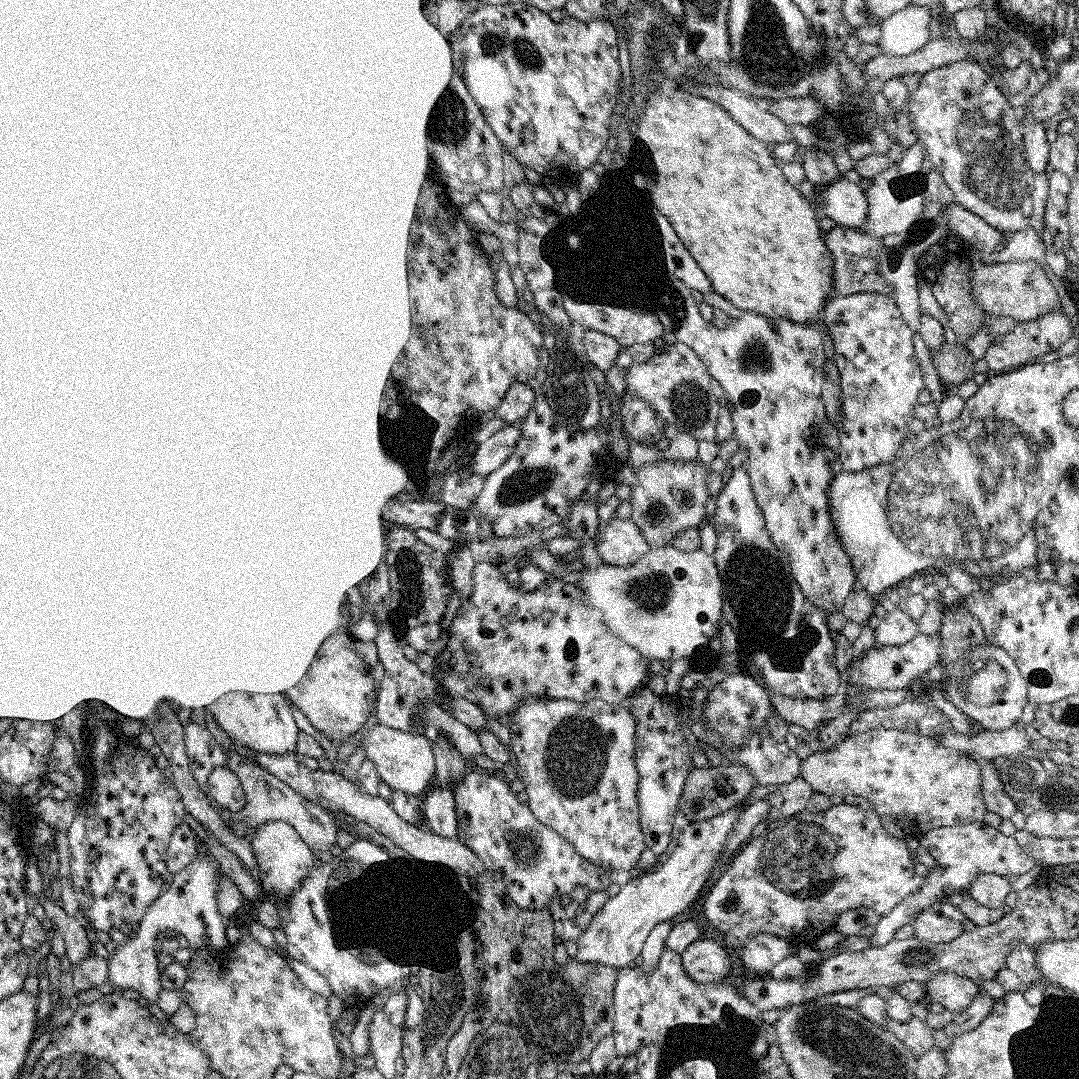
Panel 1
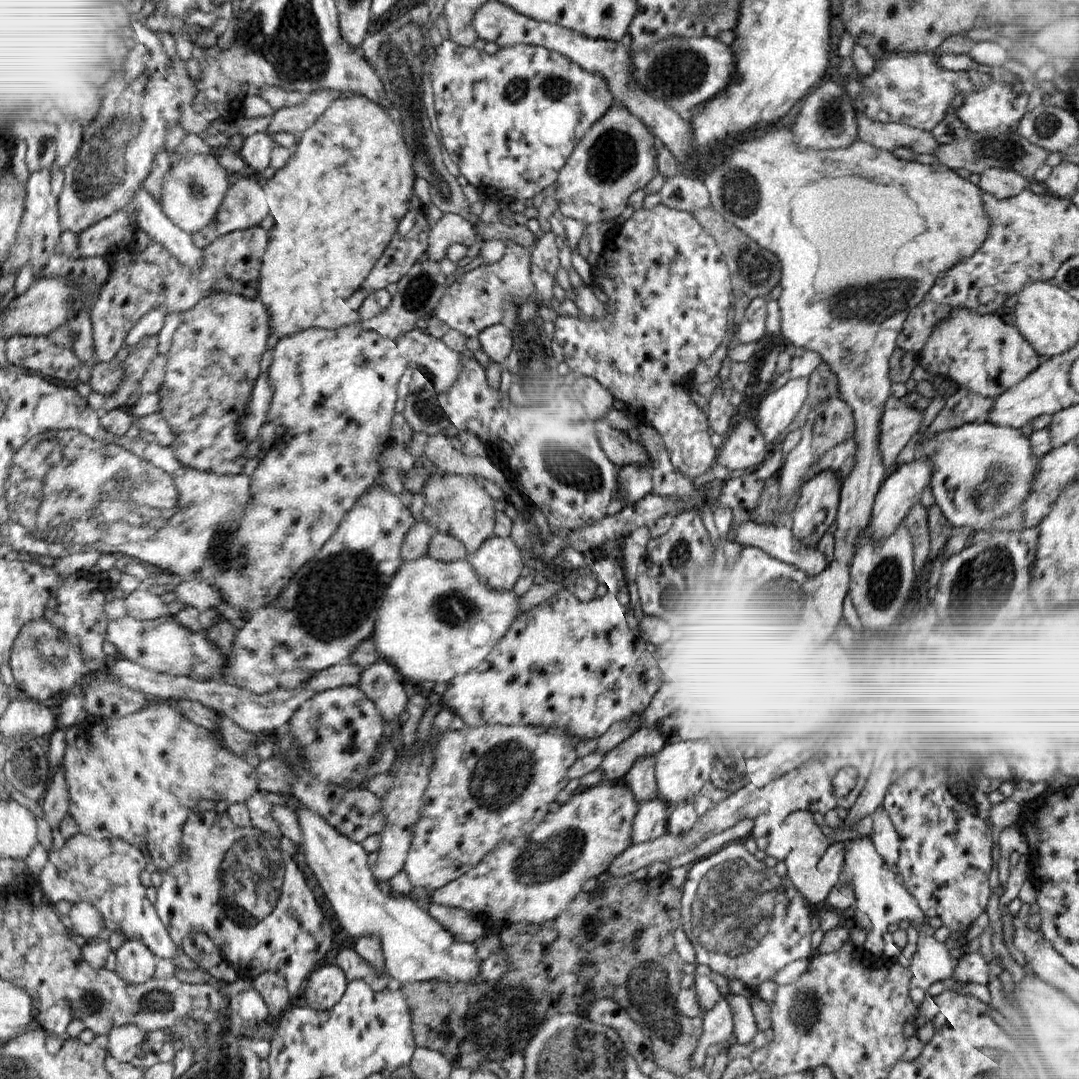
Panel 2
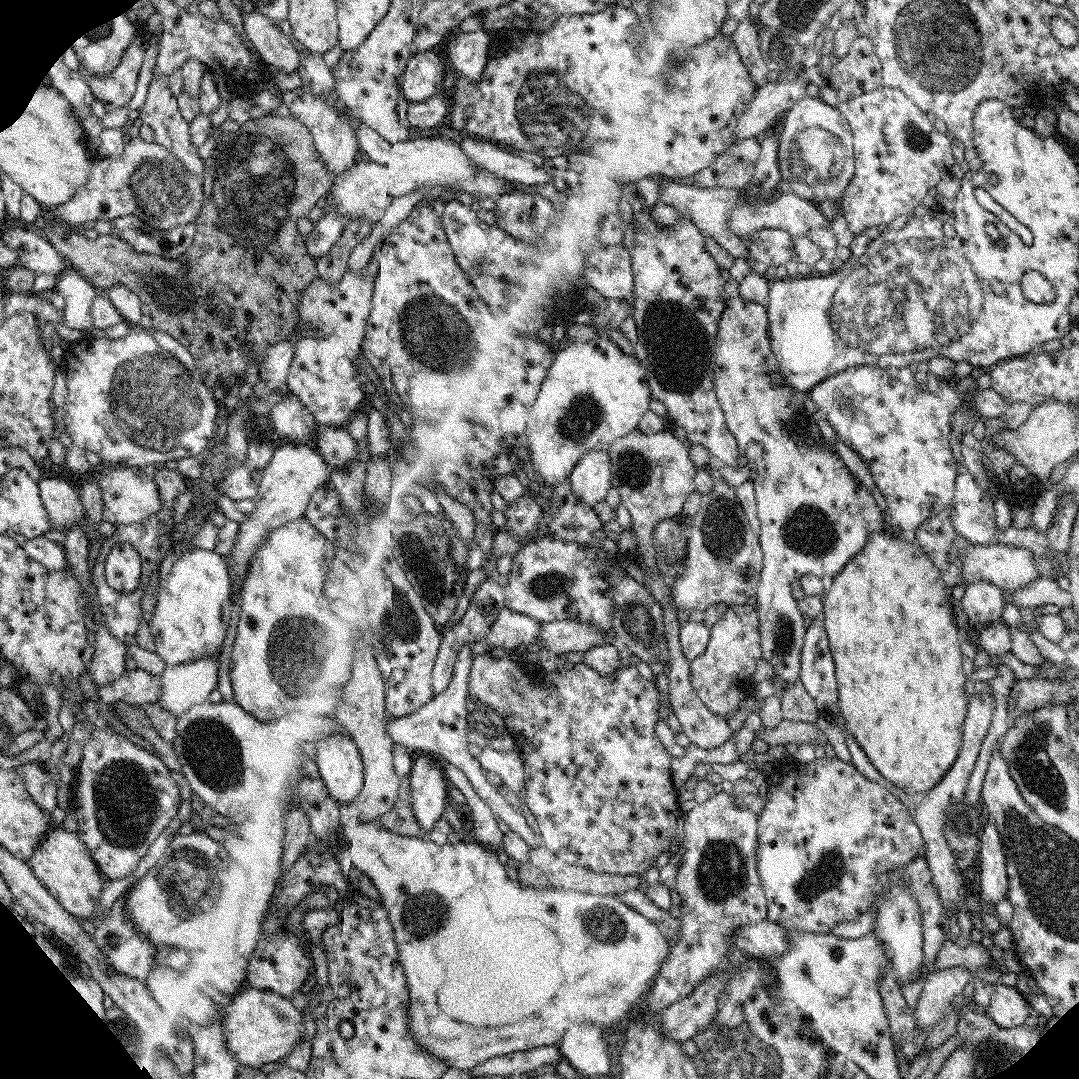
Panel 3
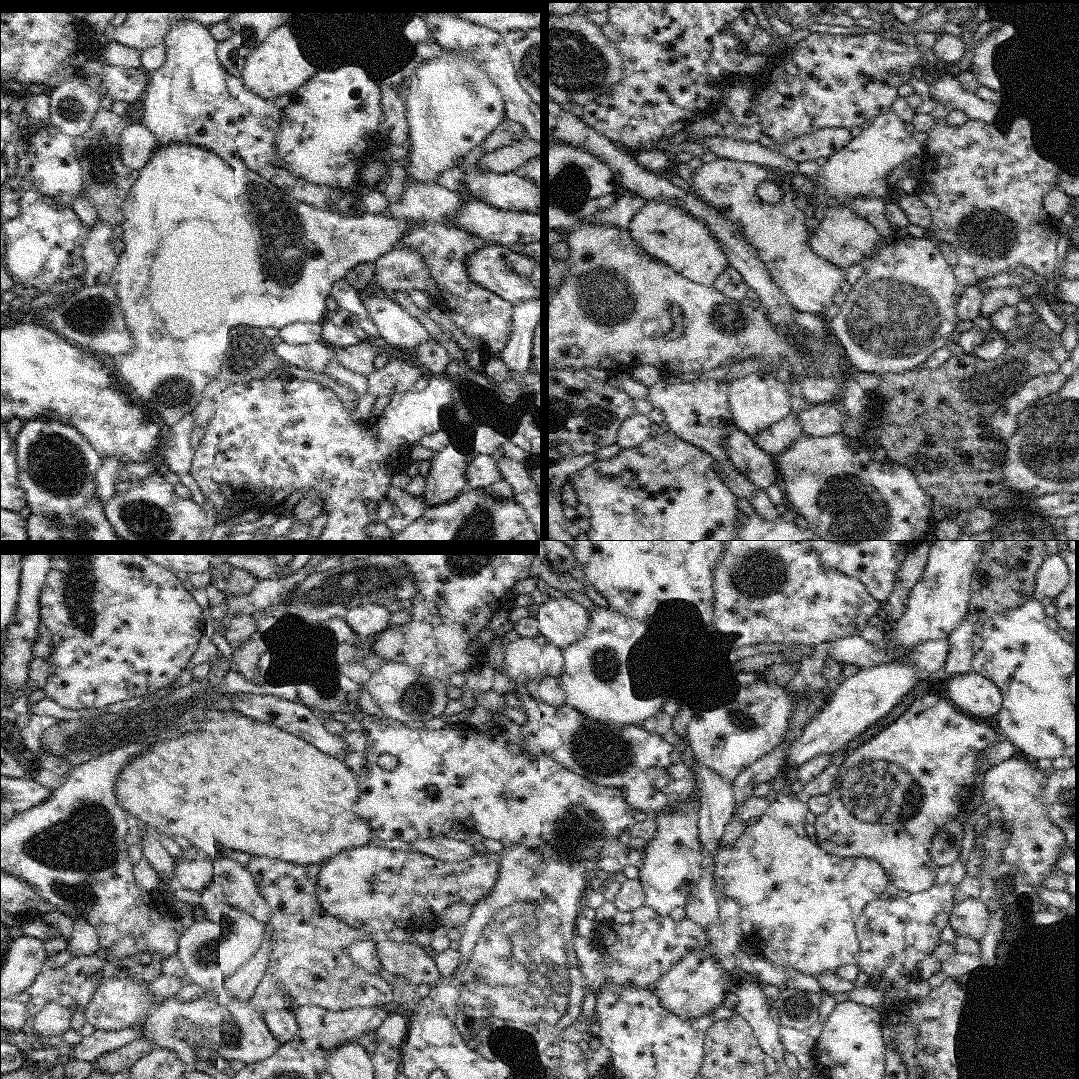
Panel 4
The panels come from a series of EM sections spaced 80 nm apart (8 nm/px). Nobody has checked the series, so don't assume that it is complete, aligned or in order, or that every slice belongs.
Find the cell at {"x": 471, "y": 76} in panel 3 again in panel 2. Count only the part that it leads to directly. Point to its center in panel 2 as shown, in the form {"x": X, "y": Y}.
{"x": 274, "y": 988}

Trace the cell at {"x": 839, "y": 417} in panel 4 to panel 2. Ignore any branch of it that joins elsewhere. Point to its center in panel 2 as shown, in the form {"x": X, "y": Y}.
{"x": 651, "y": 822}

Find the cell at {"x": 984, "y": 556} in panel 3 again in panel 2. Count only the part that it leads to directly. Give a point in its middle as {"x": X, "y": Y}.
{"x": 193, "y": 191}

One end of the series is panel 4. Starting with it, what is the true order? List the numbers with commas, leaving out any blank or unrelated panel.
4, 2, 1, 3

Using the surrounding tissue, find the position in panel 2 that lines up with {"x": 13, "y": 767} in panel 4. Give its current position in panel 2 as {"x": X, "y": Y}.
{"x": 377, "y": 0}

